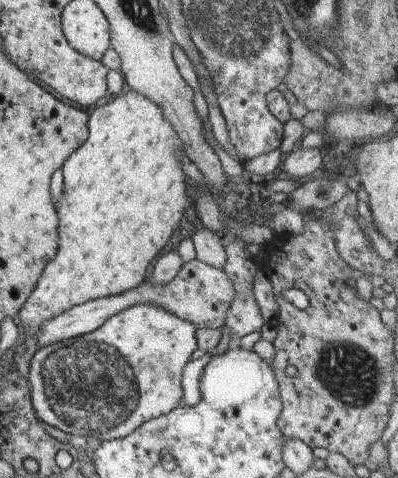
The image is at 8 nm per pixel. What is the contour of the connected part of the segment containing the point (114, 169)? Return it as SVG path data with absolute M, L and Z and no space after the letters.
M125 87L120 94L109 96L109 102L105 104L98 103L98 106L88 115L87 130L88 136L85 143L63 164L63 194L56 202L56 212L59 218L58 236L59 247L55 258L45 266L43 273L35 286L31 296L27 298L20 311L21 326L25 329L26 336L39 336L41 324L51 320L53 316L59 316L75 306L87 303L89 301L119 295L126 291L139 287L145 280L149 264L159 256L159 252L165 248L170 241L171 235L180 225L183 214L189 207L188 194L186 190L187 176L183 171L183 160L185 157L185 144L177 130L173 128L171 122L163 116L161 108L153 100L134 92L132 89Z

